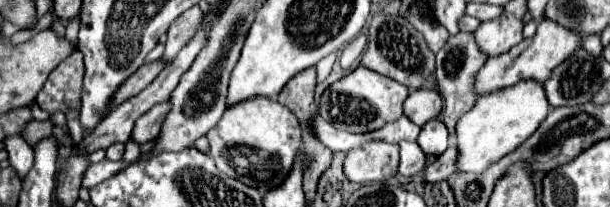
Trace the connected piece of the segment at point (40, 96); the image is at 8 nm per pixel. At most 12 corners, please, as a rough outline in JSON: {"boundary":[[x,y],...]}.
{"boundary":[[81,53],[59,63],[35,97],[49,115],[81,109]]}

